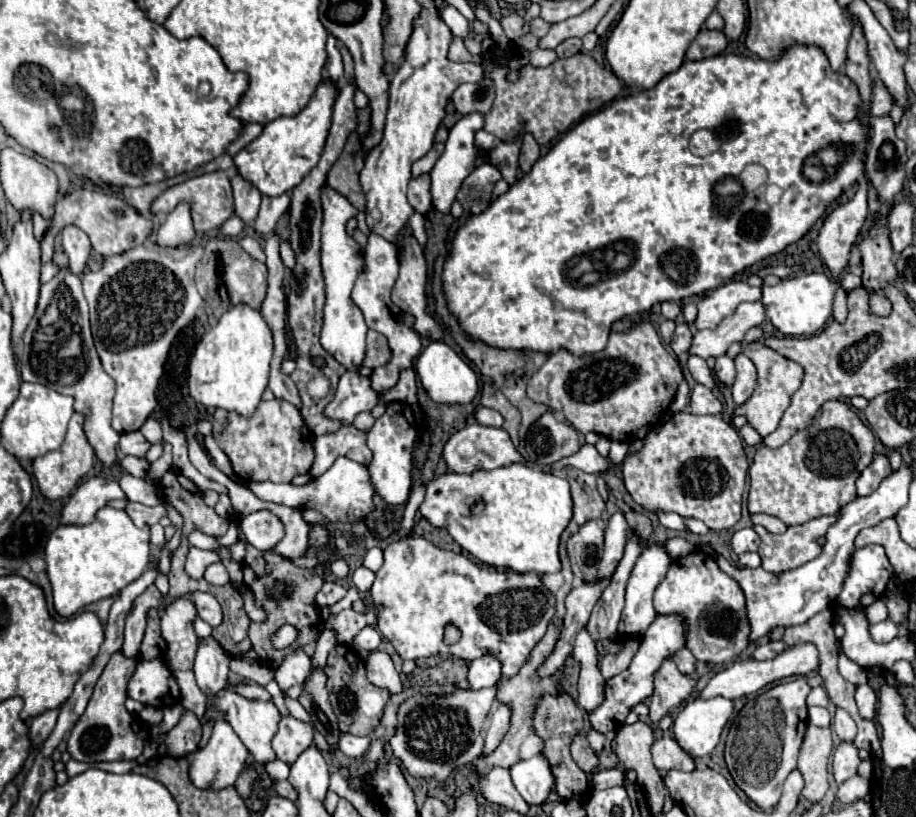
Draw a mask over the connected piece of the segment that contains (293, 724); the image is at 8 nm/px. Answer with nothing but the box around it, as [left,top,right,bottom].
[272,716,314,764]

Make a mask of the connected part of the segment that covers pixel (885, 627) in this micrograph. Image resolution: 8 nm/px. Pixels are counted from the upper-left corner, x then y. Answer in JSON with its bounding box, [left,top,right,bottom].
[870,620,898,642]

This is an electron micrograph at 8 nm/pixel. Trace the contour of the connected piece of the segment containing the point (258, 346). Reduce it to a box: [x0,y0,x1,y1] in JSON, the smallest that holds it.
[188,304,272,418]

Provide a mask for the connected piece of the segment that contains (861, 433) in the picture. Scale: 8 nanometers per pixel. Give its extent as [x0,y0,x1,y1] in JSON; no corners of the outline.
[750,402,876,526]

